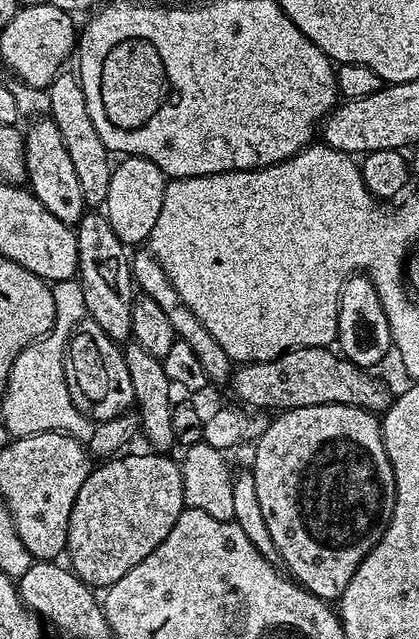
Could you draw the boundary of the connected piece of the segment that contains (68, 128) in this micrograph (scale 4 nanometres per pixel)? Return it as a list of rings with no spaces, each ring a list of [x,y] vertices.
[[[62,71],[48,86],[46,96],[50,103],[48,115],[52,118],[58,131],[62,134],[62,141],[73,160],[74,171],[77,172],[78,183],[81,184],[85,206],[92,209],[101,208],[107,199],[108,185],[112,175],[112,161],[109,161],[110,151],[102,143],[94,123],[90,120],[90,113],[86,108],[85,93],[77,76],[72,72]]]

